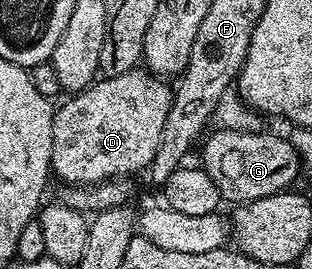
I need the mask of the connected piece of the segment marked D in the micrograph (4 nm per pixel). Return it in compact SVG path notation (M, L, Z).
M140 67L132 68L127 74L119 74L118 76L107 76L98 79L89 85L82 92L70 95L69 101L65 105L58 107L53 113L53 166L52 175L62 180L65 186L96 186L102 184L105 180L115 180L118 178L132 177L132 172L143 173L150 167L156 152L159 150L161 139L163 138L164 119L167 118L168 110L172 106L174 89L165 85L168 84L164 79L158 78L148 70L142 70Z

